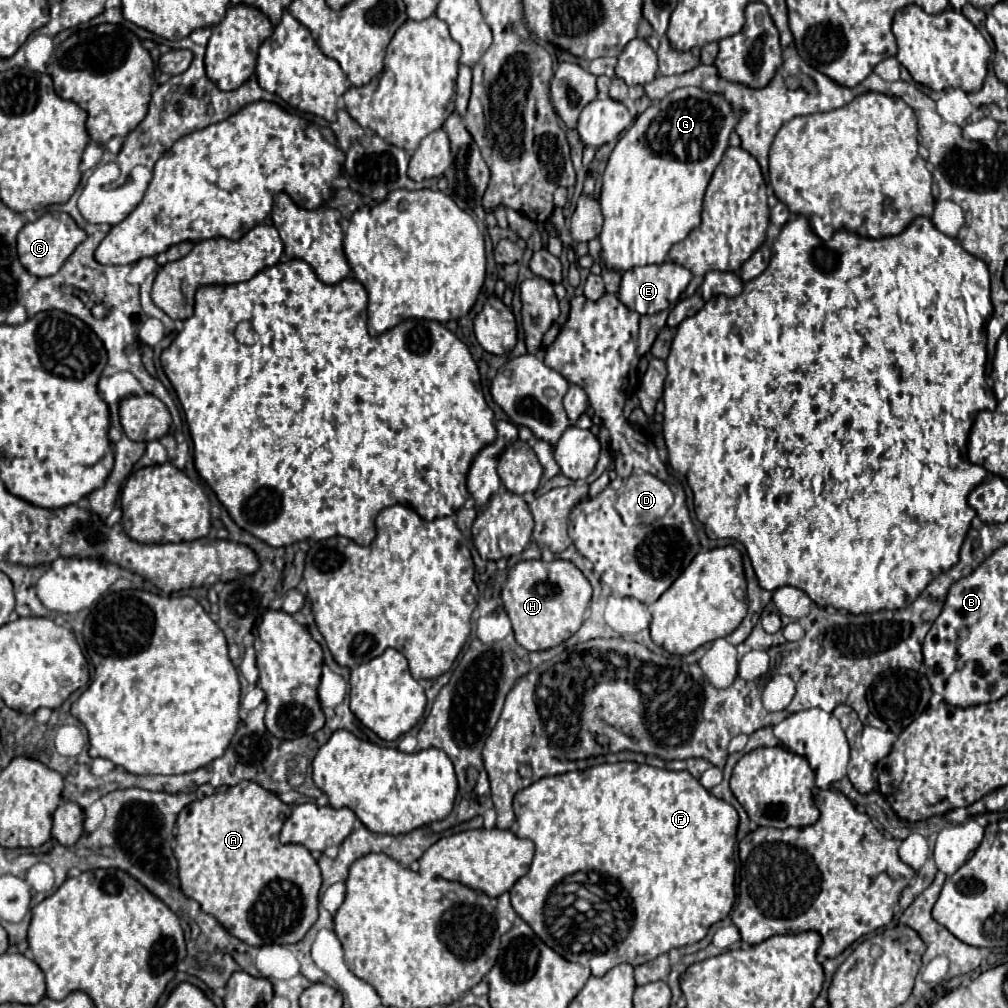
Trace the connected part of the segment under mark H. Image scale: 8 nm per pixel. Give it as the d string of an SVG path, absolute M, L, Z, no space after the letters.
M555 559L555 561L521 561L515 567L509 569L507 581L503 585L501 591L501 599L503 599L503 607L513 623L513 633L515 639L521 647L525 647L527 651L545 651L551 647L561 645L565 639L569 639L583 623L583 613L589 607L591 601L591 585L585 579L585 575L569 561L563 559Z

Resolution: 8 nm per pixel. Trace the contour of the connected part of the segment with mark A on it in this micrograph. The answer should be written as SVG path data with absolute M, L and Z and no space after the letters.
M241 781L227 791L193 801L177 817L175 859L179 863L177 877L181 891L185 897L195 899L201 909L213 915L233 937L249 943L251 947L299 943L317 921L321 871L303 845L281 845L279 831L289 815L291 807L275 793L253 781Z

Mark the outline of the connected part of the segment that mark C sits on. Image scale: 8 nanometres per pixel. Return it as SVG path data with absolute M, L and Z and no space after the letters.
M61 211L55 213L45 213L43 217L39 217L33 223L27 223L19 235L17 235L17 255L21 265L33 275L33 277L49 277L55 275L63 263L67 261L67 257L75 251L75 247L79 243L85 241L85 231L79 229L75 225L75 221Z

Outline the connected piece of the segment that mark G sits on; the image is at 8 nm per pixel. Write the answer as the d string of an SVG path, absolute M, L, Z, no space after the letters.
M685 87L669 93L661 101L655 101L635 119L635 125L623 133L603 173L603 189L599 197L605 217L599 235L603 247L601 259L609 271L629 271L643 263L663 263L667 261L671 247L683 241L689 231L699 227L705 189L727 149L729 133L735 123L737 115L721 95L705 93L697 87Z

